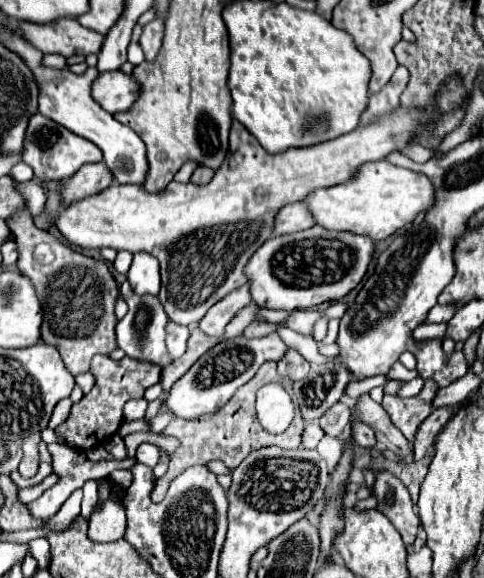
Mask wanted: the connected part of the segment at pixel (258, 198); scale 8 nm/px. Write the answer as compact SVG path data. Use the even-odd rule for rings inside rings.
M394 107L390 113L374 119L368 125L356 127L350 135L342 135L330 143L318 143L314 147L290 149L278 155L268 153L258 139L236 119L232 119L230 129L230 153L224 165L216 171L214 179L208 185L194 185L194 183L176 183L172 181L164 191L148 193L142 185L110 185L104 191L74 201L70 207L62 205L60 187L64 181L46 181L46 213L50 215L54 227L62 233L62 237L70 245L90 247L90 249L116 249L116 251L130 251L130 253L150 253L160 261L160 275L162 275L162 289L160 289L160 303L170 321L180 325L196 325L206 311L218 303L224 295L246 283L244 267L248 259L262 247L270 237L274 237L274 217L276 213L296 201L304 201L310 193L322 187L332 187L350 181L364 163L382 161L390 153L400 151L408 145L422 125L432 125L434 115L422 109L408 109L408 107Z

